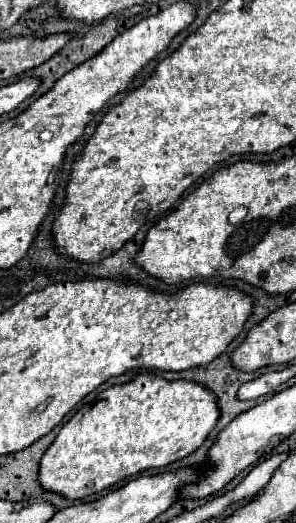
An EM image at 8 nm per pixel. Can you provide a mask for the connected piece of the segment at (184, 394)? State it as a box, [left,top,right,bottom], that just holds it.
[41,373,221,499]

